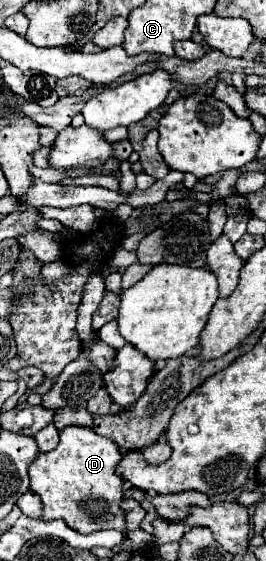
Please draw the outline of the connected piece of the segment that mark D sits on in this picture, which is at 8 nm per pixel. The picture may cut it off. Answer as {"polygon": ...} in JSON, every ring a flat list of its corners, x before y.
{"polygon":[[66,426,60,430,60,442,50,452,40,452,38,458,32,460,28,466,30,474,30,490,40,496,42,502,42,516,40,520,64,520,72,530,80,534,92,534,106,528,116,528,124,532,124,512,120,510,122,502,122,478,116,474,116,464,122,460,118,446,96,434,92,428,86,426]]}

